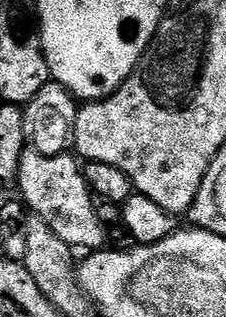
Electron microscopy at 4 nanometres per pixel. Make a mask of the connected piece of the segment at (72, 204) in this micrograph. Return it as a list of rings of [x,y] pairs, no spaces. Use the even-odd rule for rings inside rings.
[[[26,149],[19,165],[16,191],[22,194],[23,201],[30,206],[29,210],[39,215],[48,229],[52,229],[52,233],[72,249],[87,247],[85,250],[93,253],[107,246],[102,219],[94,212],[95,196],[86,183],[79,160],[73,154],[44,157]]]

